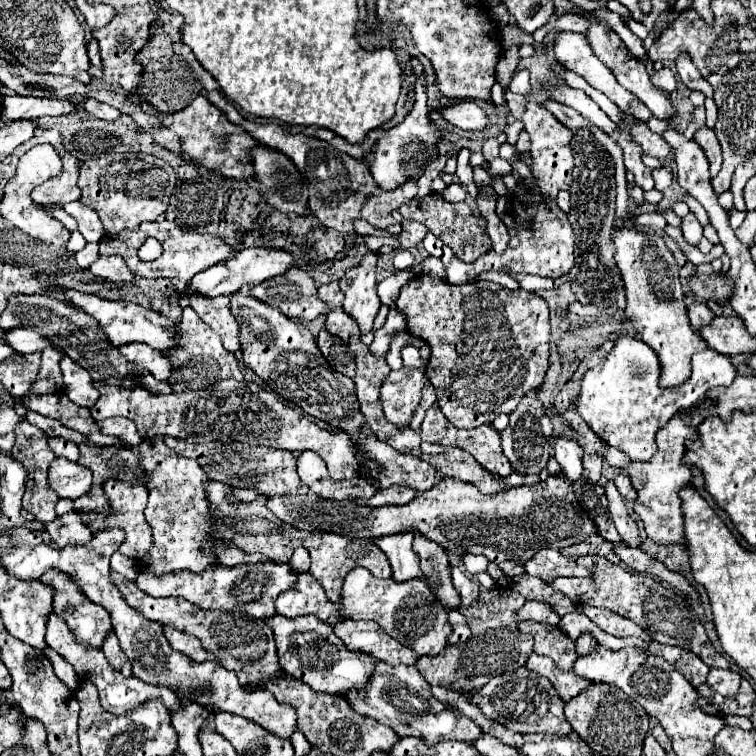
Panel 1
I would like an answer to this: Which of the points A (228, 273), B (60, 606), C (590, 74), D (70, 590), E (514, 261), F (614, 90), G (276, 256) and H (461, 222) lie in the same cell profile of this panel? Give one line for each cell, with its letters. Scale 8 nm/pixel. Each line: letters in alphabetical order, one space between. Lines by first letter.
A G
B D
C F
E
H

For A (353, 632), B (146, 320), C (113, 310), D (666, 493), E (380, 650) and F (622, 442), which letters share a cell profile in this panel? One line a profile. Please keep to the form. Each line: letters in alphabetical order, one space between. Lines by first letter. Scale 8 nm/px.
A E
B C
D
F

